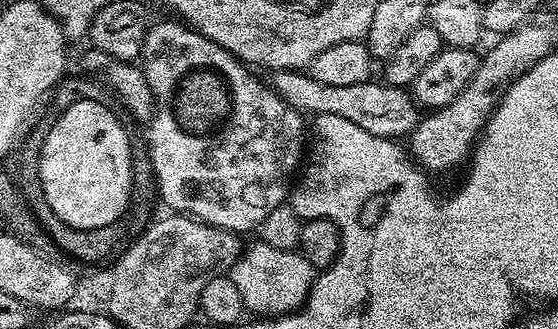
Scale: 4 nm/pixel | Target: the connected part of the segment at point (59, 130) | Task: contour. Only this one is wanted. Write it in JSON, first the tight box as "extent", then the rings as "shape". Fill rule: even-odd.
{"extent":[40,102,134,229],"shape":[[[98,102],[72,103],[44,139],[40,179],[48,207],[76,228],[95,229],[120,219],[127,212],[134,179],[129,160],[128,135],[112,110]]]}

